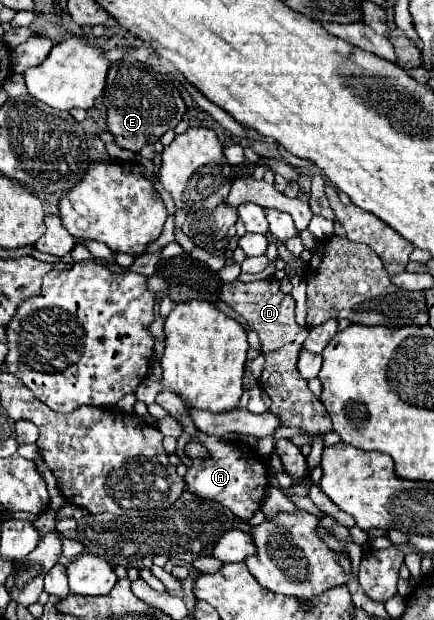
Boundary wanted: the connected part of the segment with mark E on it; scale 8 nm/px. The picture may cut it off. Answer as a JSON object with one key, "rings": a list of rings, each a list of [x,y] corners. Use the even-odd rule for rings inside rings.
{"rings":[[[128,60],[112,62],[102,102],[108,108],[106,122],[108,130],[114,136],[114,142],[130,152],[140,152],[142,146],[160,140],[160,136],[166,130],[174,128],[186,112],[186,104],[172,80],[148,66],[138,66],[136,62]]]}

